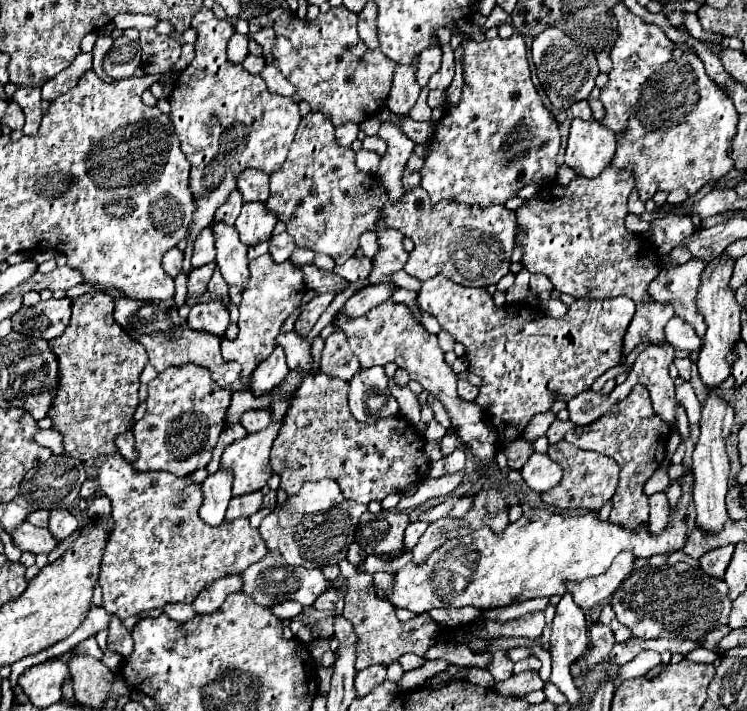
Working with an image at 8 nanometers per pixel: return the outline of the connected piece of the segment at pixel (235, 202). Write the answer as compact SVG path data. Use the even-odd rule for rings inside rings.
M235 189L235 191L231 191L231 193L229 193L227 201L225 201L223 205L219 205L219 207L217 207L215 219L217 219L217 221L223 221L223 223L227 223L227 225L233 225L233 223L235 223L235 219L239 217L241 207L243 207L241 193L237 193L237 189Z

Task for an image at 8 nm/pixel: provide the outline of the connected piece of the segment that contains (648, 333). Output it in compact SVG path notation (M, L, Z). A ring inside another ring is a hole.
M657 301L639 303L637 313L623 339L623 357L627 357L639 343L649 343L649 345L667 343L663 327L673 315L675 311L671 305L661 305Z

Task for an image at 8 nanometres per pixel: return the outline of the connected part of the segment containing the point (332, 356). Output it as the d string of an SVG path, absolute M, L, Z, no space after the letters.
M341 329L333 331L327 341L325 341L325 349L323 349L323 357L321 357L321 371L331 375L331 377L339 377L345 381L351 381L351 377L361 369L353 349L347 343L347 337Z

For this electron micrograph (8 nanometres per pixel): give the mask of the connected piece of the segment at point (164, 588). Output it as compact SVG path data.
M119 453L109 457L99 457L95 461L97 483L113 503L113 521L115 527L111 531L99 585L103 589L103 609L119 619L127 619L141 611L151 611L155 607L165 607L167 603L193 603L197 593L205 589L205 585L213 583L219 577L243 573L249 565L261 561L267 553L267 545L261 539L257 529L251 529L247 517L239 517L235 521L223 521L217 527L205 525L197 513L203 501L201 483L193 483L191 477L177 477L165 471L145 471L137 473L129 461L125 461Z

